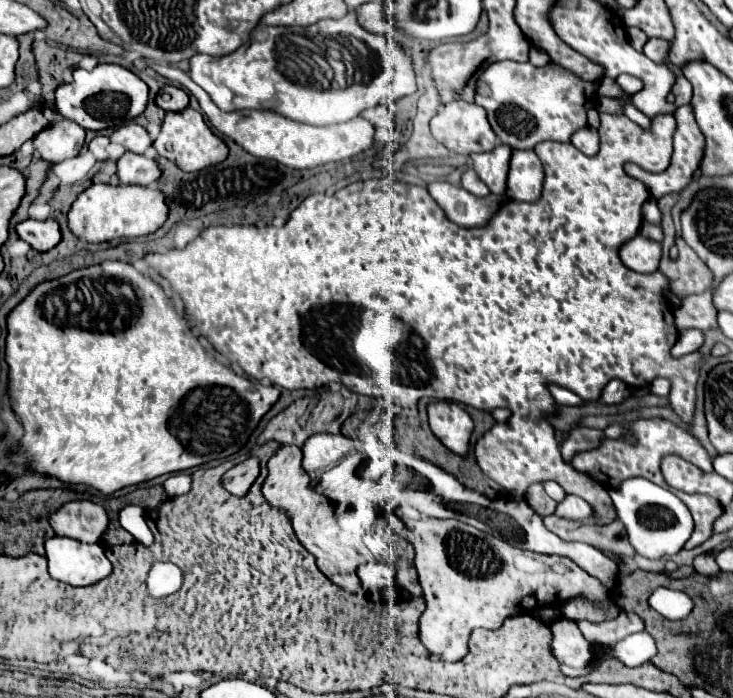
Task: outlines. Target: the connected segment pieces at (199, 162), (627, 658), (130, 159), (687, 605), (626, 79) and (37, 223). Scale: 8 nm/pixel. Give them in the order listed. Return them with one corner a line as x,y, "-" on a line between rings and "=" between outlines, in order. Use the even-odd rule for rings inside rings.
185,108
183,112
167,112
161,134
155,138
153,146
159,152
159,156
175,162
185,172
197,172
207,166
213,166
225,160
229,154
227,144
211,132
211,128
203,120
203,114
193,108
=
644,631
631,634
613,646
607,646
607,650
621,662
627,662
627,666
641,666
657,654
657,644
653,642
653,636
=
125,152
117,160
117,176
119,176
121,184
149,186
149,184
159,180
161,170
159,170
159,164
157,164
155,158
147,158
147,156
141,156
141,154
=
658,588
649,598
649,606
667,620
683,620
691,614
693,600
685,592
=
619,74
617,84
621,86
621,90
627,90
629,94
635,94
637,90
641,90
641,82
629,74
=
23,220
17,224
17,234
21,240
29,242
35,250
47,252
61,240
61,230
55,220

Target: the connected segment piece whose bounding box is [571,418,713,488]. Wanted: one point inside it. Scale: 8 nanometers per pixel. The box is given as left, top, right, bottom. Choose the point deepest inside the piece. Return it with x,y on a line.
613,461

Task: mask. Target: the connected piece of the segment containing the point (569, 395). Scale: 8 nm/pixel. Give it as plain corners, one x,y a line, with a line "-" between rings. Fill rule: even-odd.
551,384
551,386
549,386
549,392
551,392
553,400
561,406
579,406
583,403
583,400
581,400
579,396
573,392
569,392
569,390
565,390
565,388
561,386
553,386
553,384

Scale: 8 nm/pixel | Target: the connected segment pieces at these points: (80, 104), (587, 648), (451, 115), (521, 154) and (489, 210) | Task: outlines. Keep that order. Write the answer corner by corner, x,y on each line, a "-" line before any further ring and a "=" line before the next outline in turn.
97,64
93,70
77,68
73,82
59,84
55,90
53,110
67,120
77,122
85,130
117,128
125,120
139,116
145,110
149,88
131,70
117,64
=
559,618
551,624
553,632
553,650
561,664
571,668
587,666
591,660
591,644
583,638
577,624
569,618
=
453,100
437,112
437,116
431,120
431,134
435,136
437,142
447,146
449,150
457,154
473,154
473,152
489,152
499,144
499,138
495,136
487,112
483,106
477,106
475,102
465,102
465,100
=
513,150
507,198
519,202
537,202
543,190
543,166
533,150
=
433,182
427,186
427,190
443,208
447,218
463,228
479,228
489,224
501,206
501,198
495,194
479,198
465,188
453,186
449,182

